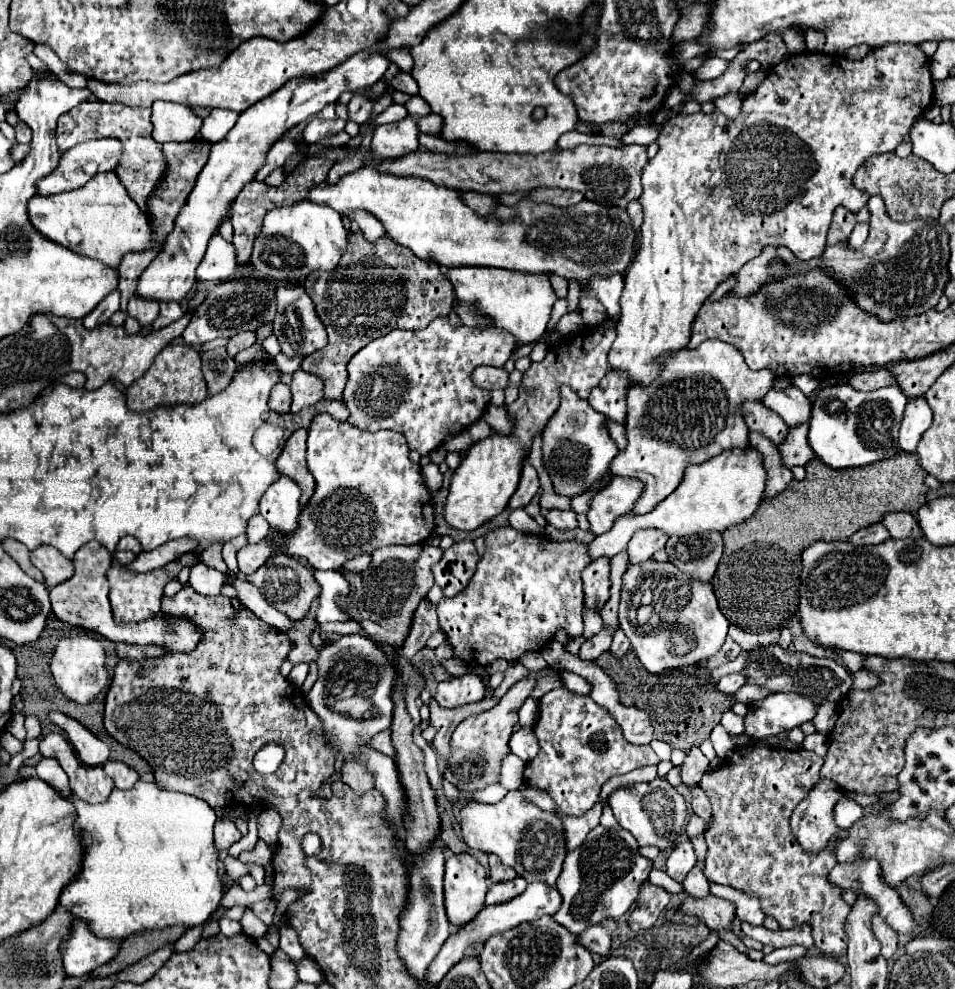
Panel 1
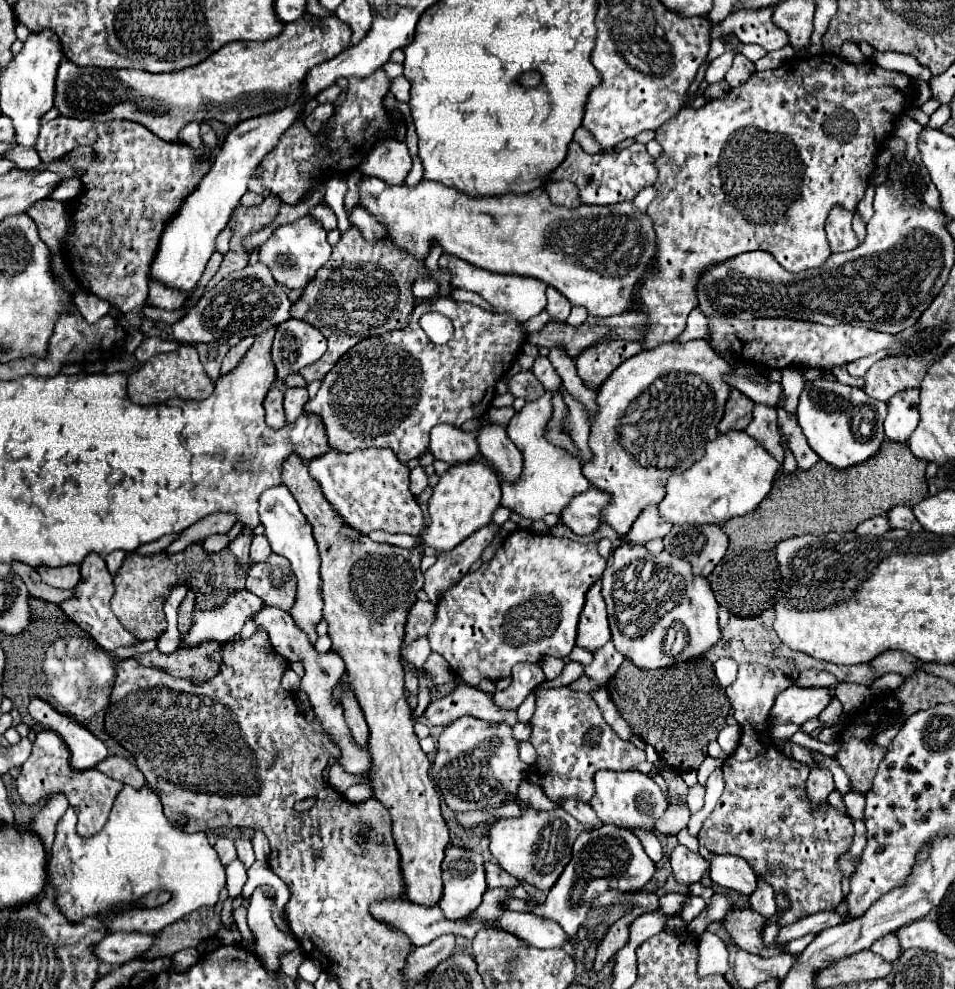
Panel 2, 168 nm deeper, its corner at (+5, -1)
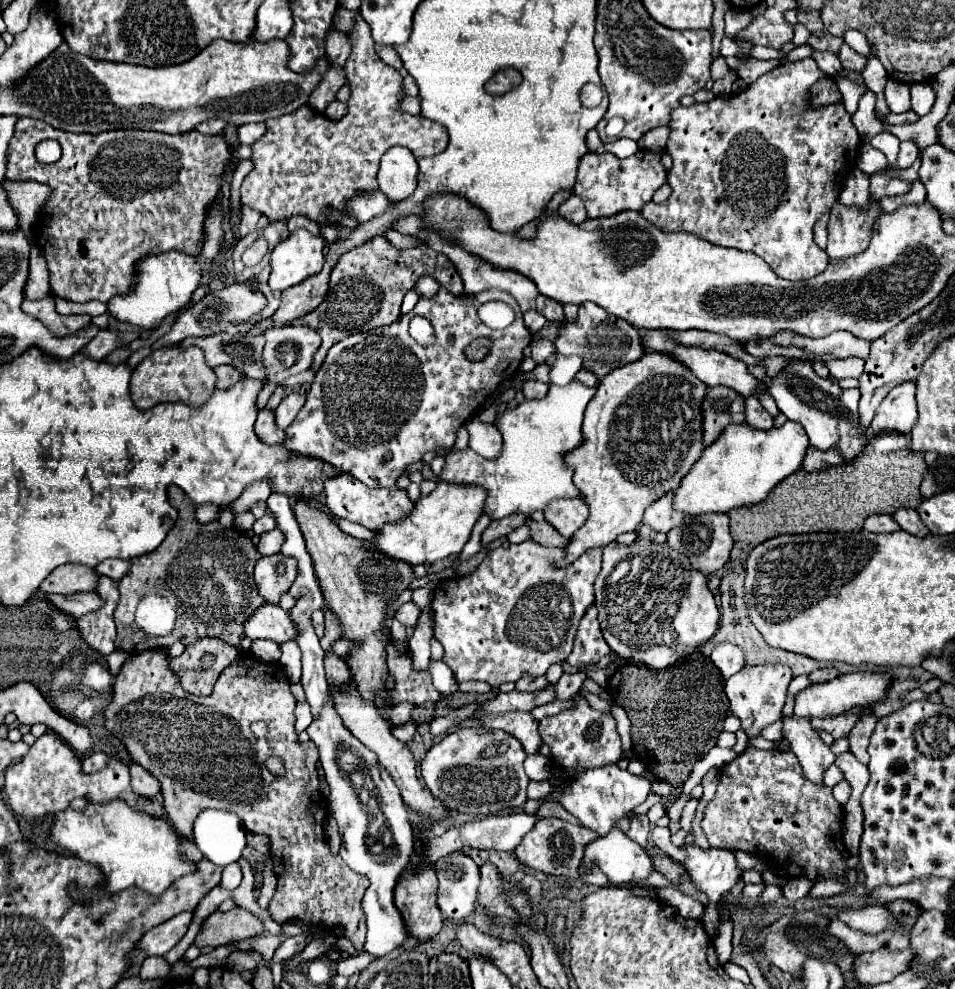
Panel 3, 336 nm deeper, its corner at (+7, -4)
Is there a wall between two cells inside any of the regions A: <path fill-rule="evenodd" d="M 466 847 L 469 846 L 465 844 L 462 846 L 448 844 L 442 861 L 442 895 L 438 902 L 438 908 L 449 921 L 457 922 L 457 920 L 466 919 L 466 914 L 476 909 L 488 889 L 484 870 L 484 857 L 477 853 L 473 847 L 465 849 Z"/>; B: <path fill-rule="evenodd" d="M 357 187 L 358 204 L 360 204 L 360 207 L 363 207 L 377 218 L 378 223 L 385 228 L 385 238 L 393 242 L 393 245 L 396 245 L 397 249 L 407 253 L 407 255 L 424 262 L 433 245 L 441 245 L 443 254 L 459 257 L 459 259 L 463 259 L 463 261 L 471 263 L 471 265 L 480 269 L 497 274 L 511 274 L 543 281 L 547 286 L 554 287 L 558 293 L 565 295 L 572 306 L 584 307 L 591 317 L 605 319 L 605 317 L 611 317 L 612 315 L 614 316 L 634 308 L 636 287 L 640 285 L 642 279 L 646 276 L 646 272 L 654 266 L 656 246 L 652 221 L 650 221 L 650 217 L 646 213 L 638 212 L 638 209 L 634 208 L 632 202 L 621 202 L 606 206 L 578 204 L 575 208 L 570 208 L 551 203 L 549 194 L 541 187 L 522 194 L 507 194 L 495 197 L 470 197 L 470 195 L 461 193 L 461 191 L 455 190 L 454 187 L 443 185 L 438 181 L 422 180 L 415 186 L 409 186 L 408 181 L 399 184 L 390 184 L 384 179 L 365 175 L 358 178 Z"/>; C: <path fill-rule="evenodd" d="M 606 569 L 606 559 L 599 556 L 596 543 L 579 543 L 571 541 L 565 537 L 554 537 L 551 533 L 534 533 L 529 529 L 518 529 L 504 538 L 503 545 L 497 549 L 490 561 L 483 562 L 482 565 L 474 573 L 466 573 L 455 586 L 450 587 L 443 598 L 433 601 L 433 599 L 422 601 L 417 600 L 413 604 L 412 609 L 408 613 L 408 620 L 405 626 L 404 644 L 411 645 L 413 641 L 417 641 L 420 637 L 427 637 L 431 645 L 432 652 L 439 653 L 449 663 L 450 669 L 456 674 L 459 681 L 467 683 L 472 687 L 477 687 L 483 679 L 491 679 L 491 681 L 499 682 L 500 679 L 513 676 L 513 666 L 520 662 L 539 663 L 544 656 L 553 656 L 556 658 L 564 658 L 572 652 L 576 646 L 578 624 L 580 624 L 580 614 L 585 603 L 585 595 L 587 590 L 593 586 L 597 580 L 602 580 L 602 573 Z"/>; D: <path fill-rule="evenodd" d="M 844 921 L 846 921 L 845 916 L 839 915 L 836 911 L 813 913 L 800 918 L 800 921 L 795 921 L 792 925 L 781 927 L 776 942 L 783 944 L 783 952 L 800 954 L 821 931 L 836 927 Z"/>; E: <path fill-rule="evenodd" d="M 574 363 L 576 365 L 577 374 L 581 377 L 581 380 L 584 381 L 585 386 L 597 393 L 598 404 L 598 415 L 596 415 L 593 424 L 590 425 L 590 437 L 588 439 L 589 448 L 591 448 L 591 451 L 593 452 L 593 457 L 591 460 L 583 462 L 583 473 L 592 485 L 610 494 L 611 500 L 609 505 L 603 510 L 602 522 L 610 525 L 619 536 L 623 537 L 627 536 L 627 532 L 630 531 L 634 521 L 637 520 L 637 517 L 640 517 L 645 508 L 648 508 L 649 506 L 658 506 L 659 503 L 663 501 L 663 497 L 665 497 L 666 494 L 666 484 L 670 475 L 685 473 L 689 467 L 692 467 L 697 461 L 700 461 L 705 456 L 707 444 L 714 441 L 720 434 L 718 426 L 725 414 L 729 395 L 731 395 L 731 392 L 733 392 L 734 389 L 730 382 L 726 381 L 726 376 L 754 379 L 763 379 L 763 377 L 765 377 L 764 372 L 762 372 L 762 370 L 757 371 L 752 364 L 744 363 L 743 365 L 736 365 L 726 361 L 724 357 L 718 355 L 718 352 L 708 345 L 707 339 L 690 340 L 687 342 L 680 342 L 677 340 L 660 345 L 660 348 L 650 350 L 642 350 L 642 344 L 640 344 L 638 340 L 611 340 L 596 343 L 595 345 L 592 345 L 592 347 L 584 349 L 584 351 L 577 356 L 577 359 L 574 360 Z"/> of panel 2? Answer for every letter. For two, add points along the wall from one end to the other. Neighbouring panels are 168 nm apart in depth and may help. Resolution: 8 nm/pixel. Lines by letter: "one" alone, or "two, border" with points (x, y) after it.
A: one
B: one
C: two, border (436, 602), (434, 620), (430, 625), (427, 636)
D: two, border (815, 936), (812, 933), (807, 933), (798, 938), (788, 940), (783, 944)
E: two, border (641, 350), (625, 360), (595, 391)

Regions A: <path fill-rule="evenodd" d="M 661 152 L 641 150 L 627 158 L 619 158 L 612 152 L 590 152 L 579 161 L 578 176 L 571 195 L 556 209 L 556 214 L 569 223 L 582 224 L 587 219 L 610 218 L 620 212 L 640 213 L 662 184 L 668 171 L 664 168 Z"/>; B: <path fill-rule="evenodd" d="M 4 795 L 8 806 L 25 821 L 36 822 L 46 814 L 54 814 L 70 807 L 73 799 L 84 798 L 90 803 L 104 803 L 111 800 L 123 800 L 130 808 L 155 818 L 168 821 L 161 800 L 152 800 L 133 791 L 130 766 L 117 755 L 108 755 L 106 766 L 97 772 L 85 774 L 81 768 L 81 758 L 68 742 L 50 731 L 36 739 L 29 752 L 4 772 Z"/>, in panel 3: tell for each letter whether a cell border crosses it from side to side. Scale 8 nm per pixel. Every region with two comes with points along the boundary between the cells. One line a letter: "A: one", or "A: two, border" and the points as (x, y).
A: two, border (571, 193), (573, 192), (582, 202), (587, 218)
B: one

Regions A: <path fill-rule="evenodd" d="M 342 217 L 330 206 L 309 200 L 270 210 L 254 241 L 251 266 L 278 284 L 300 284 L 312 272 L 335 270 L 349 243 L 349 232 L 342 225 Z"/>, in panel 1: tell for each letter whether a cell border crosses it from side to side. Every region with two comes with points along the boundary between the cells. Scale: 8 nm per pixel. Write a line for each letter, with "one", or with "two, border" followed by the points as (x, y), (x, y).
A: one

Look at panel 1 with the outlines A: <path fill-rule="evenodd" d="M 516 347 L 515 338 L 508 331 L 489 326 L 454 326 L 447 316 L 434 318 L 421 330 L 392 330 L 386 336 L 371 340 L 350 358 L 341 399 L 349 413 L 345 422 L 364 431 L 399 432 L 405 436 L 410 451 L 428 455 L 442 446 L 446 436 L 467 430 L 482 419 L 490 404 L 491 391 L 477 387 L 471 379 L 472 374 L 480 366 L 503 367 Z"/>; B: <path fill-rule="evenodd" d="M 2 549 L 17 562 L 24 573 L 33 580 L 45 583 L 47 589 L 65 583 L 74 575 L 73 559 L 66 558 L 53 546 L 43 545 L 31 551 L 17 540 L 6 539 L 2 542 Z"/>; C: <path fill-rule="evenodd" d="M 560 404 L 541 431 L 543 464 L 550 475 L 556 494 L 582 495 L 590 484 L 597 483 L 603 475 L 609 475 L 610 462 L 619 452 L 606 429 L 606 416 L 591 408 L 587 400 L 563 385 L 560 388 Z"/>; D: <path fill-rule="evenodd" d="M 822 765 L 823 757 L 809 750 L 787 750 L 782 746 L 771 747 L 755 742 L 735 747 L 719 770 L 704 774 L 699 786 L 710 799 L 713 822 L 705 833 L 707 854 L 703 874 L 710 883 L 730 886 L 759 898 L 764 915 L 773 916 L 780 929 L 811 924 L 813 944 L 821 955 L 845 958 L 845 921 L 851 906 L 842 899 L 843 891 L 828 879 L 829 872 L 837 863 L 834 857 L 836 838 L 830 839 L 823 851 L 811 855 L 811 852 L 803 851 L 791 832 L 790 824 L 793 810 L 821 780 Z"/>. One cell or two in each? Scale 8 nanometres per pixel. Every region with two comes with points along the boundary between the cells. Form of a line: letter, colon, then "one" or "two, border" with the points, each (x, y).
A: one
B: two, border (30, 550), (29, 560), (41, 571), (45, 582)
C: one
D: one

